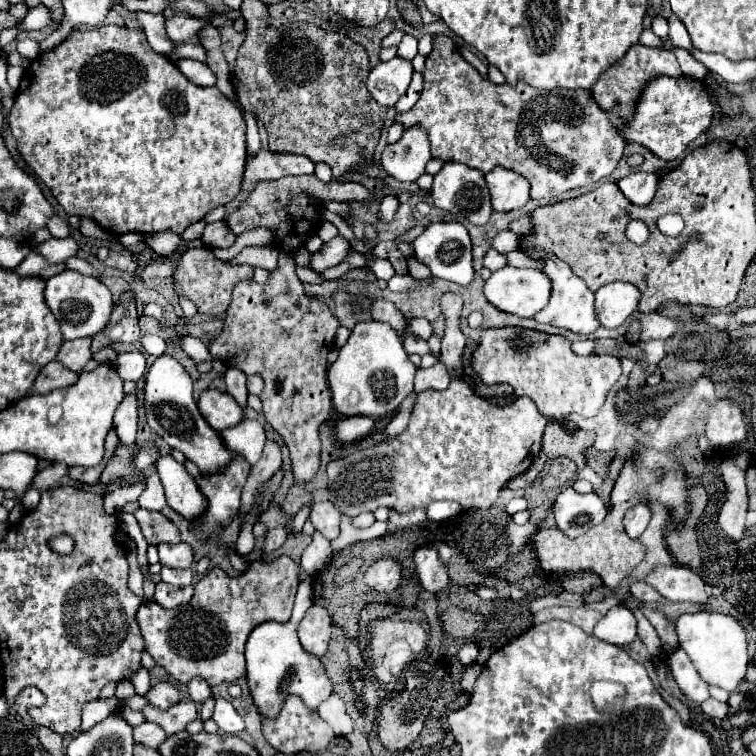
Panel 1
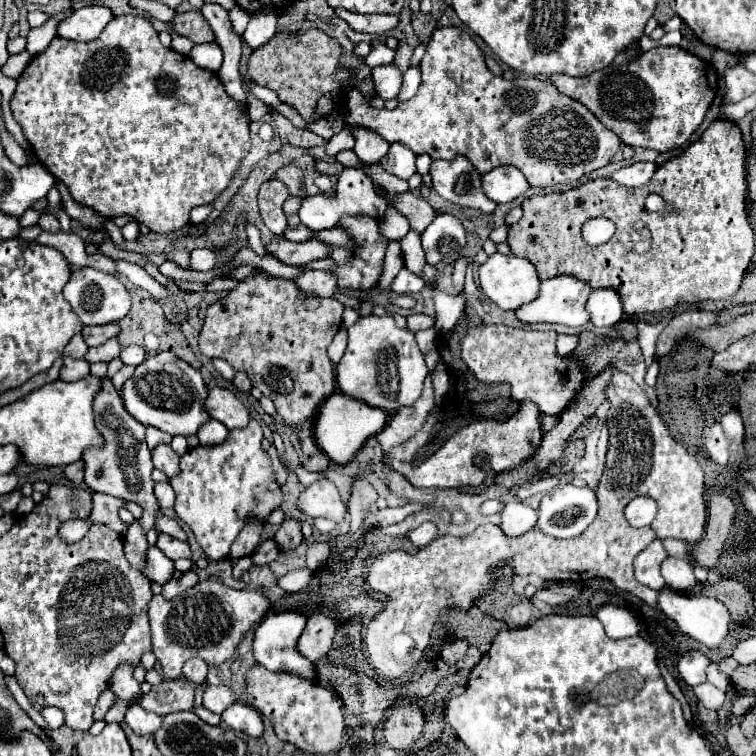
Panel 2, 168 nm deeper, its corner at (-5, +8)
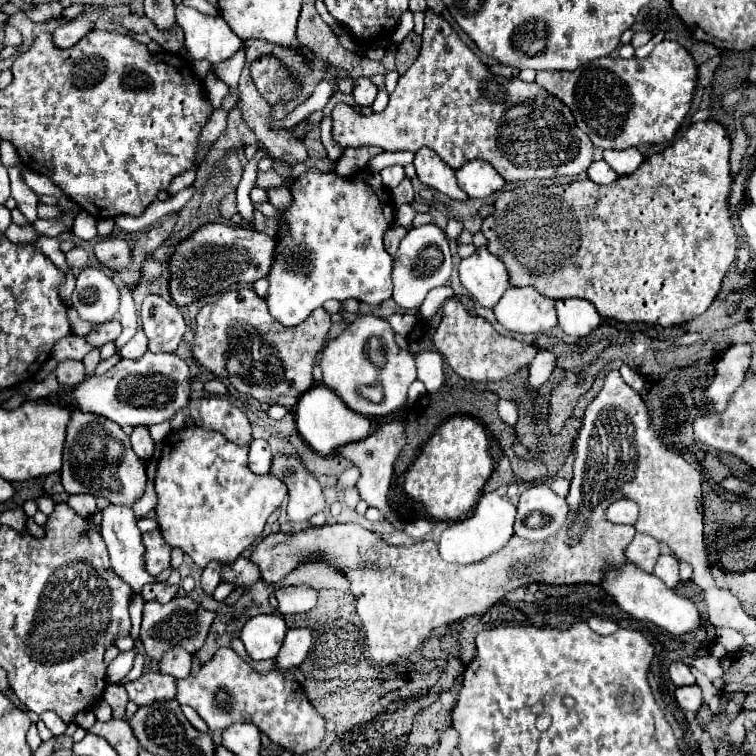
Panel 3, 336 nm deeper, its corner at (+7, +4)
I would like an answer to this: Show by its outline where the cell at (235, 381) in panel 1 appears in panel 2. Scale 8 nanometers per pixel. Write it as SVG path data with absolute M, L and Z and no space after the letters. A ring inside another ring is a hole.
M250 420L246 428L230 430L224 444L188 450L182 456L180 476L170 480L176 492L174 510L192 528L198 544L210 560L222 560L230 554L230 546L248 516L256 514L266 520L268 514L280 506L280 484L276 482L268 454L260 446L262 438L260 424ZM256 498L258 512L252 512L256 508Z

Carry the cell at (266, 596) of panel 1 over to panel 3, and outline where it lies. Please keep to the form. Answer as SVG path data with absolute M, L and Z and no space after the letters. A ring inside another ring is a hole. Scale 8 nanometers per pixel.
M176 596L168 604L146 602L144 612L142 612L142 628L140 628L140 640L146 648L146 654L152 660L158 660L160 654L164 654L162 646L168 646L164 642L172 642L172 640L176 640L184 650L194 654L196 650L200 650L204 646L204 640L206 640L206 634L210 630L214 616L216 616L214 612L208 612L202 606L198 606L196 602L192 602L190 596Z

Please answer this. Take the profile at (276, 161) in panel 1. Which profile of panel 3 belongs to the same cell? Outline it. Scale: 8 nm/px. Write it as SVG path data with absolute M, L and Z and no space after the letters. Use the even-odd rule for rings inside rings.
M426 10L426 28L424 28L424 34L422 34L422 48L420 48L420 56L418 60L406 70L404 76L400 76L398 80L398 86L394 90L394 94L390 94L390 102L386 106L386 110L382 114L370 114L370 116L360 116L356 110L352 110L350 106L346 104L338 104L334 108L334 114L332 114L332 120L334 120L334 140L340 142L344 148L348 146L380 146L382 150L408 150L408 152L418 152L422 146L428 146L432 150L436 150L440 154L440 158L450 166L450 168L460 168L464 162L468 160L474 160L474 158L480 158L480 160L486 160L488 164L492 164L506 182L514 182L514 180L532 180L532 178L552 178L552 176L574 176L574 174L580 174L584 172L590 164L592 164L592 142L590 138L576 126L574 122L574 116L570 112L570 108L560 102L556 96L552 96L550 92L546 92L544 88L540 88L536 82L524 82L520 78L502 78L502 76L496 76L488 70L488 66L460 40L460 36L456 34L456 30L438 14L434 14L432 10Z

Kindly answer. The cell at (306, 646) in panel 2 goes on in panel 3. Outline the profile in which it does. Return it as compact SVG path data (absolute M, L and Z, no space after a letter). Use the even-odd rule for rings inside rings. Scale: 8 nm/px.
M308 628L288 630L284 644L275 658L276 668L264 674L256 672L250 664L246 664L232 648L222 646L206 664L200 666L196 674L188 674L186 678L176 680L176 700L180 704L192 706L212 732L224 732L236 722L252 722L274 744L288 748L294 754L314 750L326 736L324 720L306 698L302 684L284 676L286 670L299 667L304 662L310 646L312 632Z

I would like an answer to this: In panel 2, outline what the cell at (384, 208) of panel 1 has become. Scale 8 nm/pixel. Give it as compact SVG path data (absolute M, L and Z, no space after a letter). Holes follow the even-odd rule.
M346 168L350 172L344 172L338 178L338 192L334 196L326 196L326 194L318 194L318 196L308 196L302 200L302 206L298 210L298 216L302 218L302 224L308 226L310 230L318 232L324 228L332 228L334 224L338 224L338 220L344 214L354 214L354 216L372 216L372 218L382 218L388 204L384 198L380 198L374 188L372 188L372 180L356 168Z

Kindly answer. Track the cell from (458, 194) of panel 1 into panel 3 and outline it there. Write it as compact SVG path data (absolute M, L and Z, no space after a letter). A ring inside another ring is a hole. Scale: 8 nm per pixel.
M420 148L416 152L414 166L416 166L416 176L420 178L422 184L436 188L454 200L468 198L466 192L460 190L460 186L456 184L454 170L444 160L440 160L440 156L432 148Z

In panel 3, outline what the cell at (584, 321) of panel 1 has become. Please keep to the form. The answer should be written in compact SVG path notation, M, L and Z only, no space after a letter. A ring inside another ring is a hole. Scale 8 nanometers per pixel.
M508 288L494 306L496 320L512 332L544 334L556 326L554 300L526 288Z

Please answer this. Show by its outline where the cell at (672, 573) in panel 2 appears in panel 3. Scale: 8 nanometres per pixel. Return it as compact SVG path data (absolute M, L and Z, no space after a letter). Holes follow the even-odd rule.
M660 554L656 566L654 566L654 574L668 586L674 588L680 578L678 578L678 560L672 554Z

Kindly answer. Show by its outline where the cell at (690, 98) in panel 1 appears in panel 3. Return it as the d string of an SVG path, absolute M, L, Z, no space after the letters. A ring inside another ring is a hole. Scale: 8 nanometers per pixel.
M662 40L660 44L654 46L654 50L646 58L624 60L624 58L606 56L588 62L574 72L538 72L536 84L546 88L556 98L560 98L572 110L578 128L588 134L594 146L624 150L628 146L662 144L666 140L672 140L678 126L684 122L690 110L696 78L698 78L696 64L692 56L684 50L684 46L680 46L674 40Z

